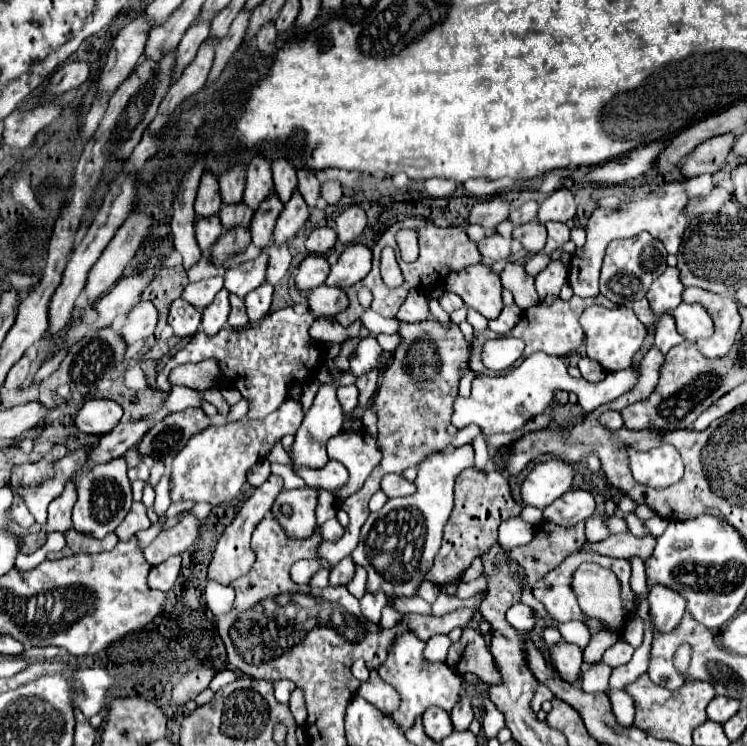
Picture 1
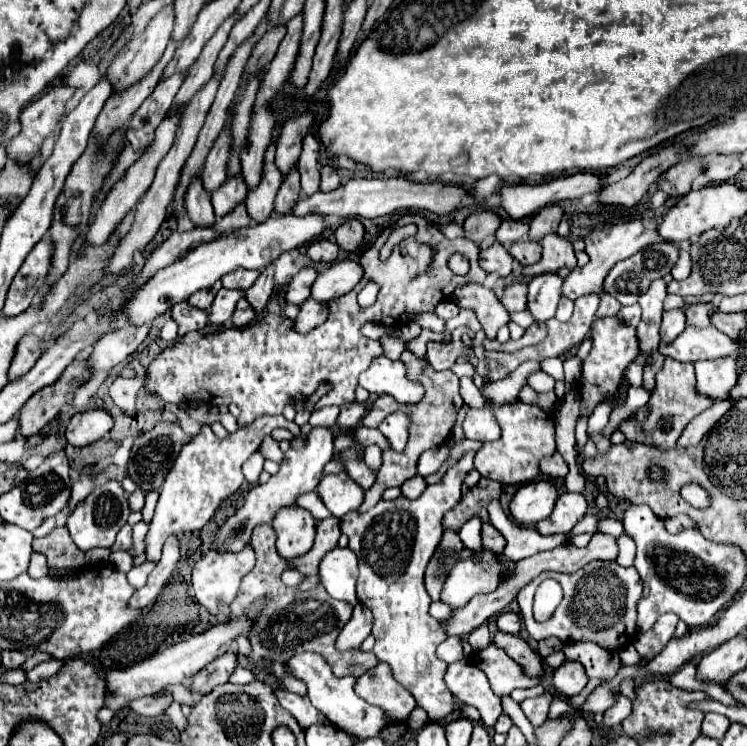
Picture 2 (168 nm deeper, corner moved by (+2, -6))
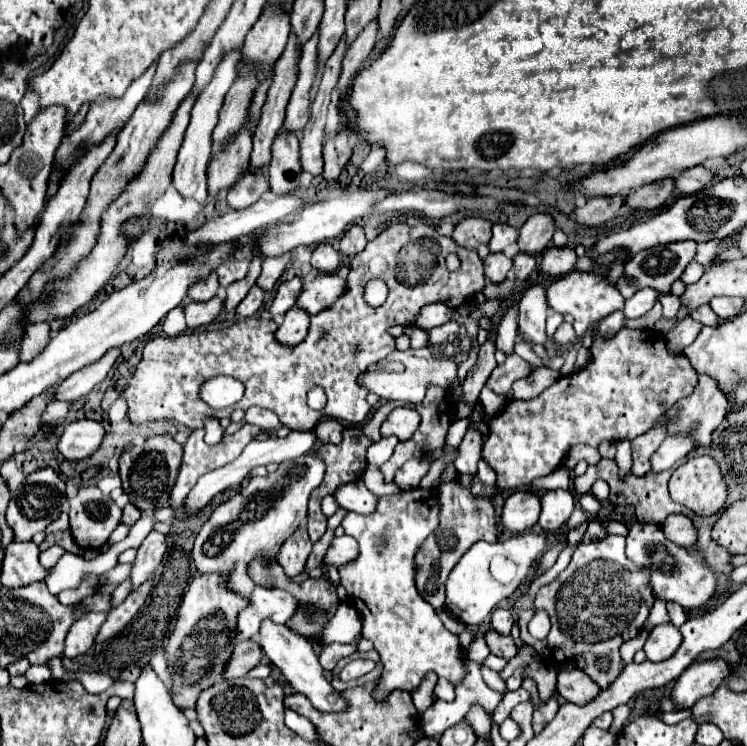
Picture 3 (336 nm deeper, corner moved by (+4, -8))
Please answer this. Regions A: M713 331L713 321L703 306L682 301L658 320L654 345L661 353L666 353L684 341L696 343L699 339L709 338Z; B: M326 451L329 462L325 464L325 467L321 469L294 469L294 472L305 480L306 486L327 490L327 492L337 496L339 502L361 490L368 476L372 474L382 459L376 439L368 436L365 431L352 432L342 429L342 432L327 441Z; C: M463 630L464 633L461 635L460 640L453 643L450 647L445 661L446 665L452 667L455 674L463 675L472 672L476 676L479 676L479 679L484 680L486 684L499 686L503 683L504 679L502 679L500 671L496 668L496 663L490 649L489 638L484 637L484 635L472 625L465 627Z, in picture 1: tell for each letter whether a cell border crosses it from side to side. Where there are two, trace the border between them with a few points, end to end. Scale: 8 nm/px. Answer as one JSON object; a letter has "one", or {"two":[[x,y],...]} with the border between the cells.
{"A":{"two":[[667,313],[672,316],[675,322],[675,330],[684,340]]},"B":{"two":[[329,459],[338,461],[347,470],[348,474],[346,482],[337,495]]},"C":"one"}

